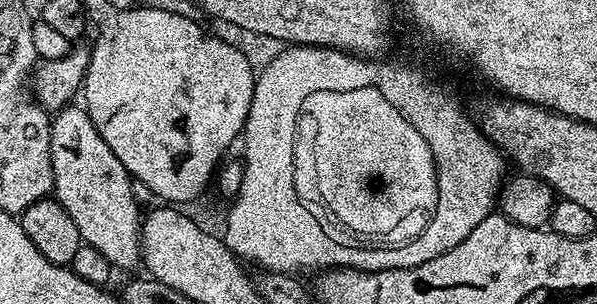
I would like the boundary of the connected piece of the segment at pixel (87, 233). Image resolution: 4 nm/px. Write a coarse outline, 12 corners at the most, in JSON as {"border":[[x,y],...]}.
{"border":[[82,106],[51,121],[54,198],[112,268],[141,259],[131,174]]}

